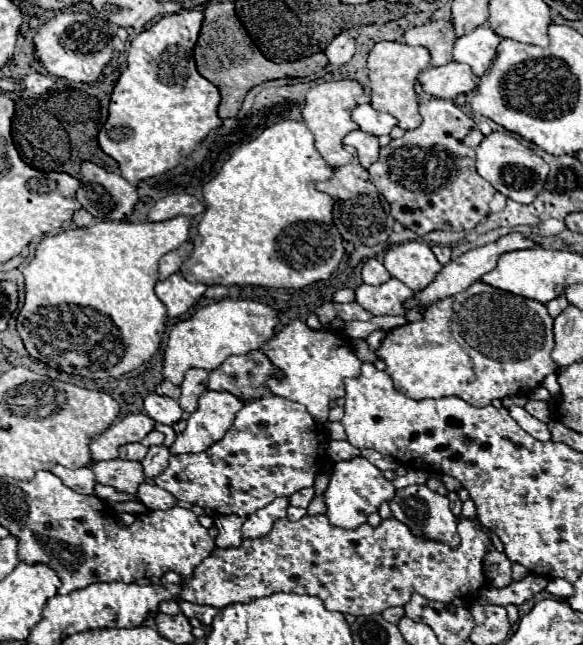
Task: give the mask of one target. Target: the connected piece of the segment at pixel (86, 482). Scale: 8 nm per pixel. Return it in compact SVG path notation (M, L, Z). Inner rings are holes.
M53 466L51 470L55 476L59 476L69 488L73 488L79 494L93 494L95 492L95 474L91 466L69 470L65 466Z

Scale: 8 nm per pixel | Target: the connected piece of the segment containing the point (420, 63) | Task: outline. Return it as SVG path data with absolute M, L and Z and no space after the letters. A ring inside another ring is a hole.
M377 42L367 58L369 68L369 88L371 88L371 106L375 110L387 112L399 120L399 128L411 130L421 124L419 104L415 94L417 74L429 64L431 56L421 46L407 46L401 42Z

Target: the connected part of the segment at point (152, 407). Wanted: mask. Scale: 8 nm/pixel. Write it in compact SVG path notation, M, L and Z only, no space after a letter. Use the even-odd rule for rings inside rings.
M149 394L143 400L143 410L151 420L155 420L159 424L169 424L169 426L179 422L183 416L179 402L167 398L167 396L159 396L159 394Z

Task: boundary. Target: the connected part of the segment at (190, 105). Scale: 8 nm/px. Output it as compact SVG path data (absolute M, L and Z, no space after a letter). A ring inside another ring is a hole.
M183 10L179 14L163 16L149 30L143 30L137 38L133 38L127 50L127 70L119 76L111 92L109 118L99 132L99 146L105 154L119 162L121 176L131 184L173 170L179 158L191 154L195 146L211 132L211 128L221 126L221 118L217 116L217 106L221 100L219 90L197 72L193 60L193 48L201 22L203 12L199 10Z

